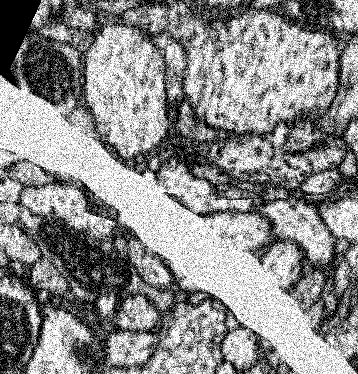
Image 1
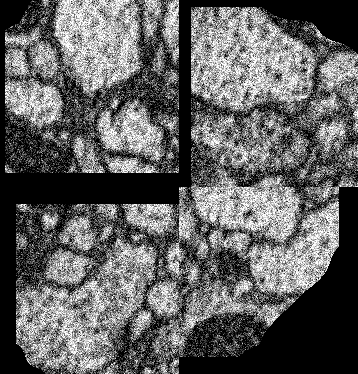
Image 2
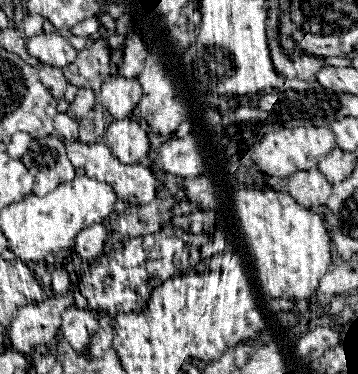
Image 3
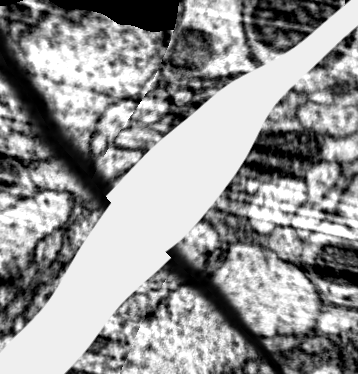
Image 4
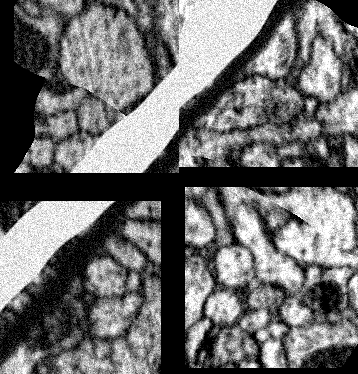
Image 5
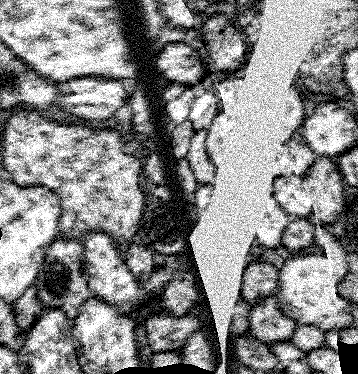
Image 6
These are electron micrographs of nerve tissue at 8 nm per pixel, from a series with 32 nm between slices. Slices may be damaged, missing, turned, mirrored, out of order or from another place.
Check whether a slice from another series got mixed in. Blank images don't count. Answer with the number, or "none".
6

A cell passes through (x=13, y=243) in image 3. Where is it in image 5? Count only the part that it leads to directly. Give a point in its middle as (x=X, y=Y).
(x=319, y=215)

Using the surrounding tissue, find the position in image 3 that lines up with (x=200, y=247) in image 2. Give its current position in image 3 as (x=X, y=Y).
(x=74, y=153)

